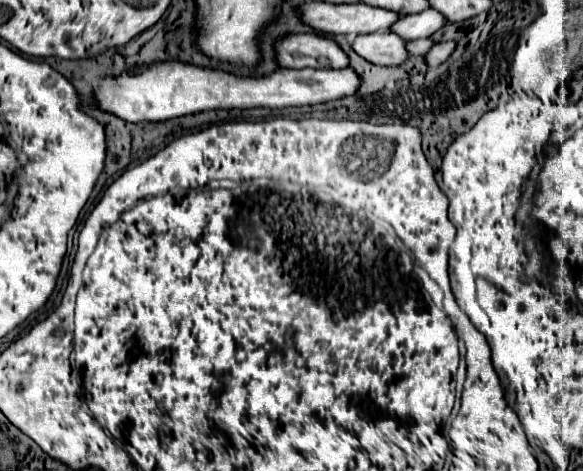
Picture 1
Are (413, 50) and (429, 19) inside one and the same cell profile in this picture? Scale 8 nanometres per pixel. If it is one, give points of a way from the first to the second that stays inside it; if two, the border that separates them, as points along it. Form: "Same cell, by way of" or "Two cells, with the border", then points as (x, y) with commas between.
Two cells, with the border (410, 40), (430, 38)

